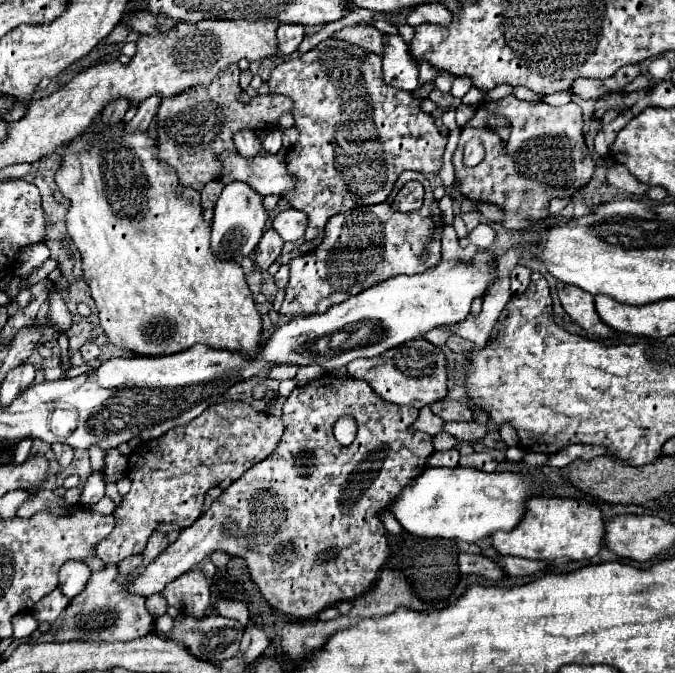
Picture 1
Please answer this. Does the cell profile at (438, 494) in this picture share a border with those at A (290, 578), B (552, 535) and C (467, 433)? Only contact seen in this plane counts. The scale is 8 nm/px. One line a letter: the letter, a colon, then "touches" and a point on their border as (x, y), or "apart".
A: touches (405, 487)
B: touches (517, 522)
C: apart

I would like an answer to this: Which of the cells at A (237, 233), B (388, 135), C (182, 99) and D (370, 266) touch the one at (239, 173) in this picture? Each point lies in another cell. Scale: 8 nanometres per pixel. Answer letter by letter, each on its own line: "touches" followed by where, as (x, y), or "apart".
A: touches (247, 185)
B: touches (291, 175)
C: touches (220, 161)
D: apart

